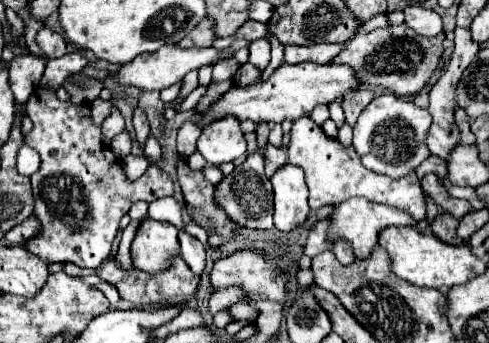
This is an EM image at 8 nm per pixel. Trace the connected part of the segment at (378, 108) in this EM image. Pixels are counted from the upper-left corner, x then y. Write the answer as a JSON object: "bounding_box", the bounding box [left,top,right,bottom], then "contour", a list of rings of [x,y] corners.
{"bounding_box":[353,94,431,178],"contour":[[[381,94],[375,96],[371,104],[359,114],[357,124],[353,126],[353,146],[369,170],[399,178],[409,170],[415,170],[429,156],[425,146],[429,122],[431,114],[423,108],[417,108],[411,100],[399,98],[395,94]]]}

